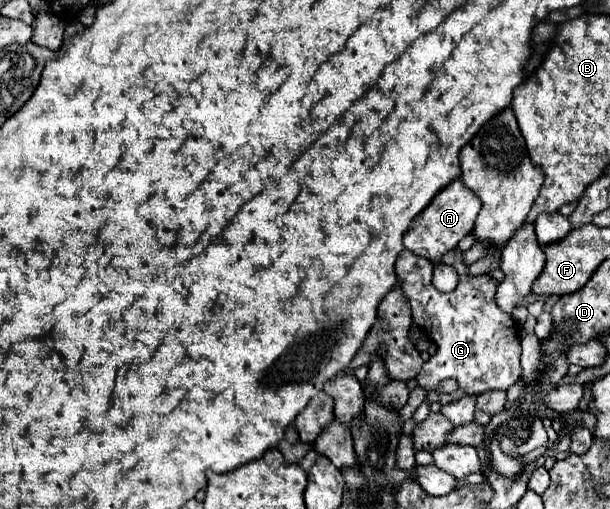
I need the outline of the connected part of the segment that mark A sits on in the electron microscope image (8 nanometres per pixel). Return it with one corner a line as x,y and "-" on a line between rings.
454,179
430,201
430,205
420,215
414,217
410,229
404,235
404,247
416,255
428,257
432,263
438,263
444,253
452,251
458,241
472,231
480,205
480,199
472,191
468,191
460,179

